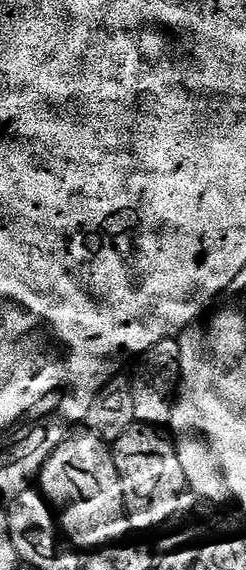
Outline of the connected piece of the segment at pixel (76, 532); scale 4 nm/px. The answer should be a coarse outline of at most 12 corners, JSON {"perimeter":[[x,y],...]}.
{"perimeter":[[68,435],[37,488],[76,549],[129,532],[108,441]]}

